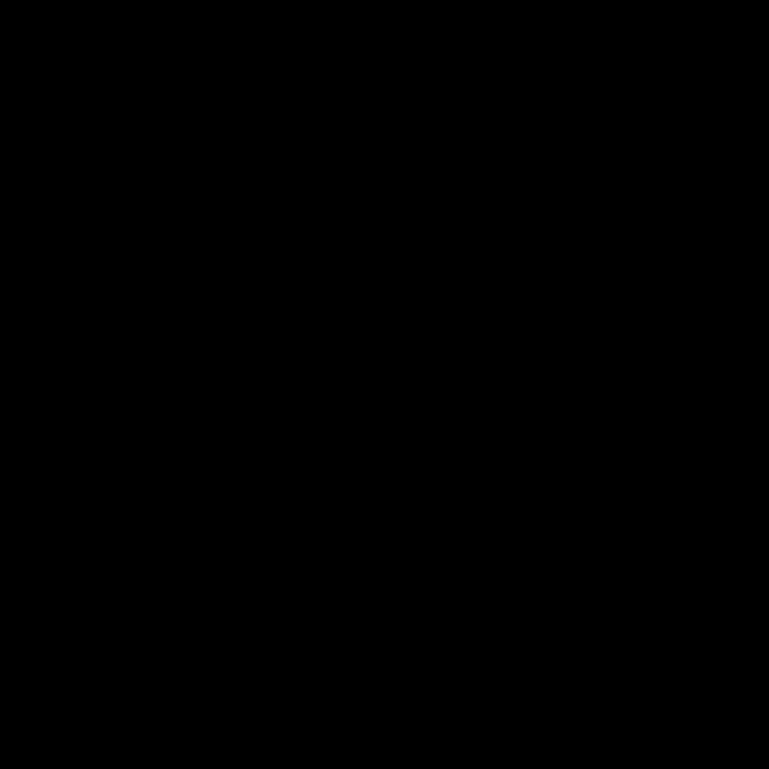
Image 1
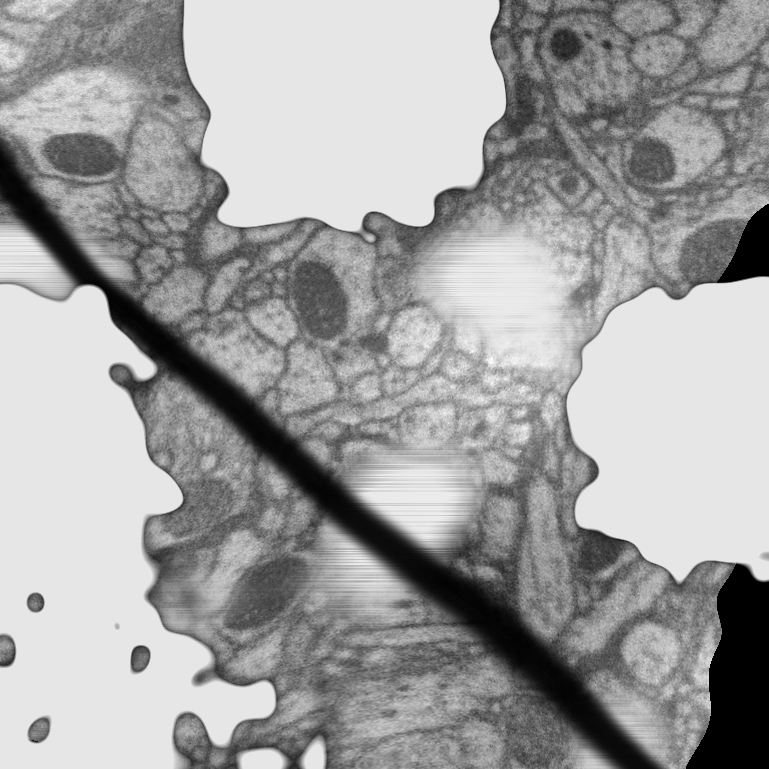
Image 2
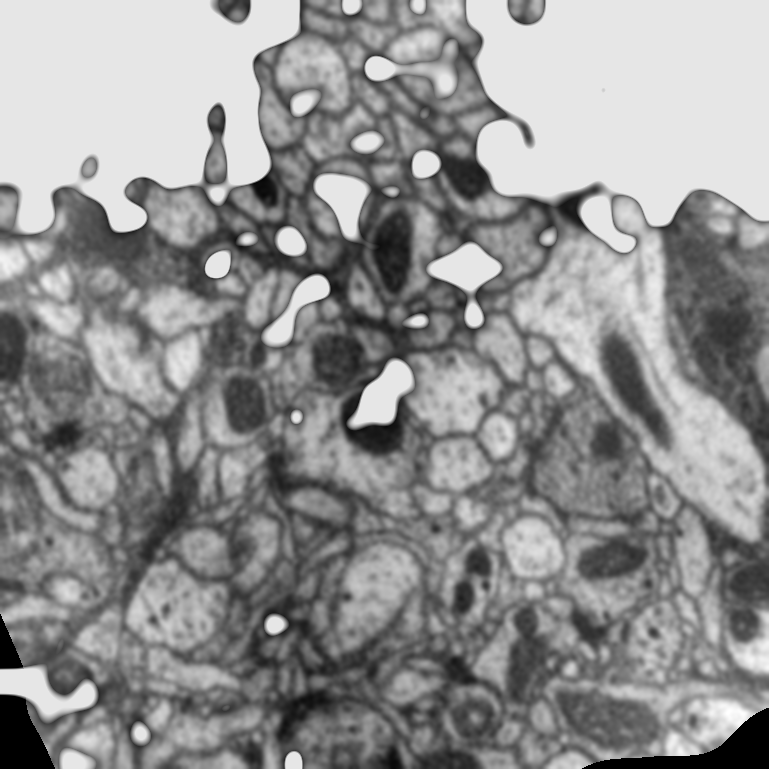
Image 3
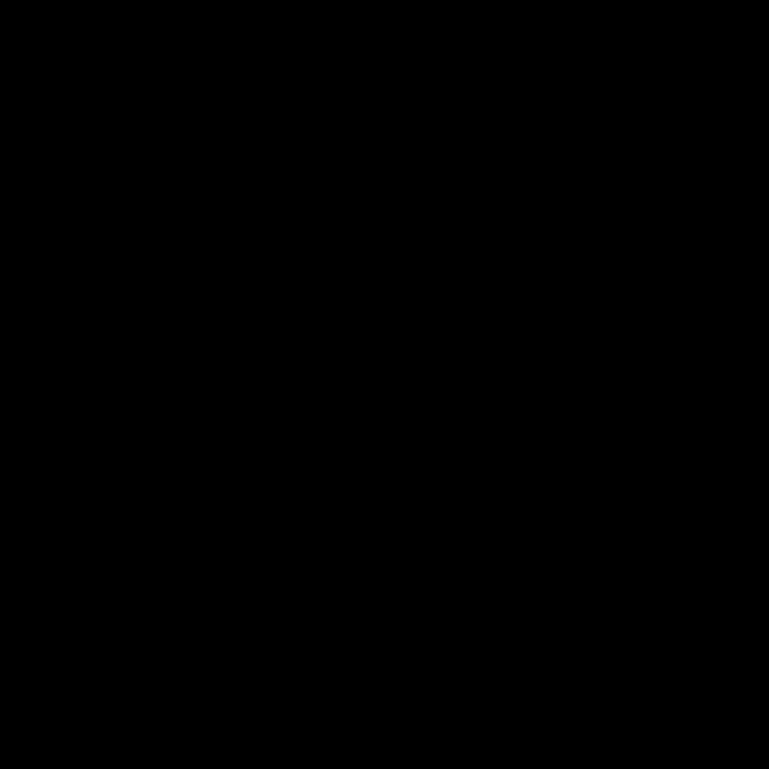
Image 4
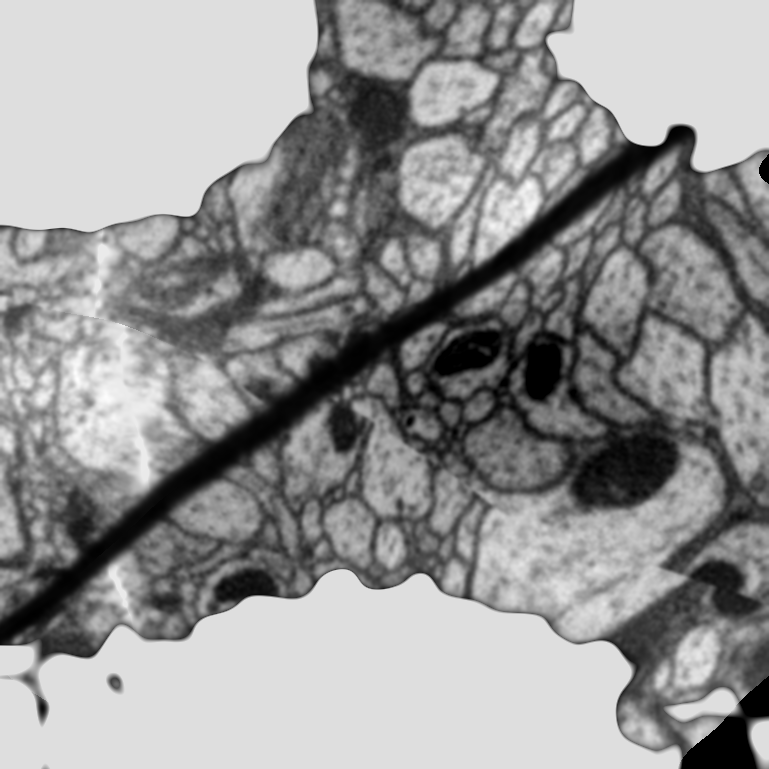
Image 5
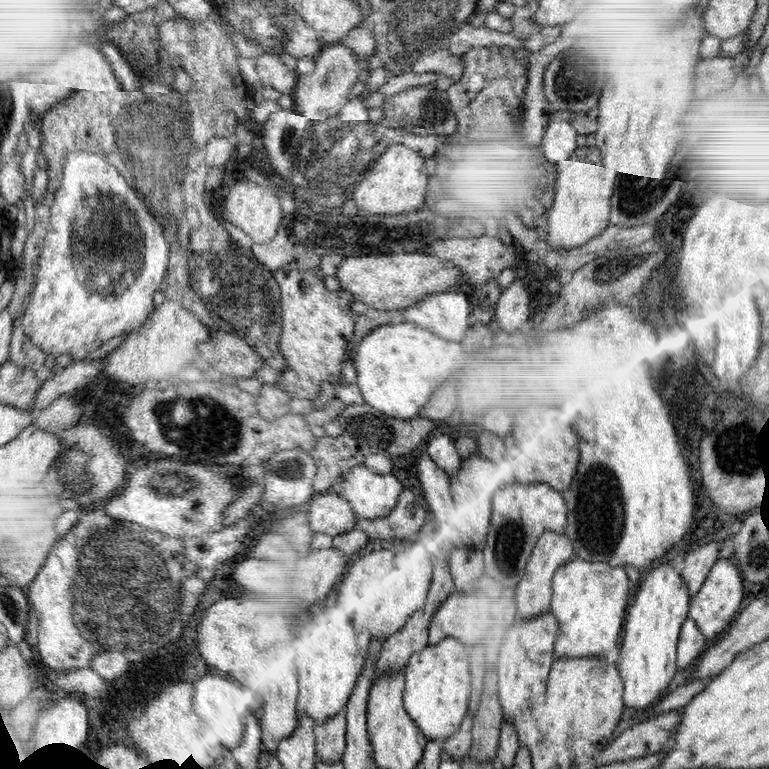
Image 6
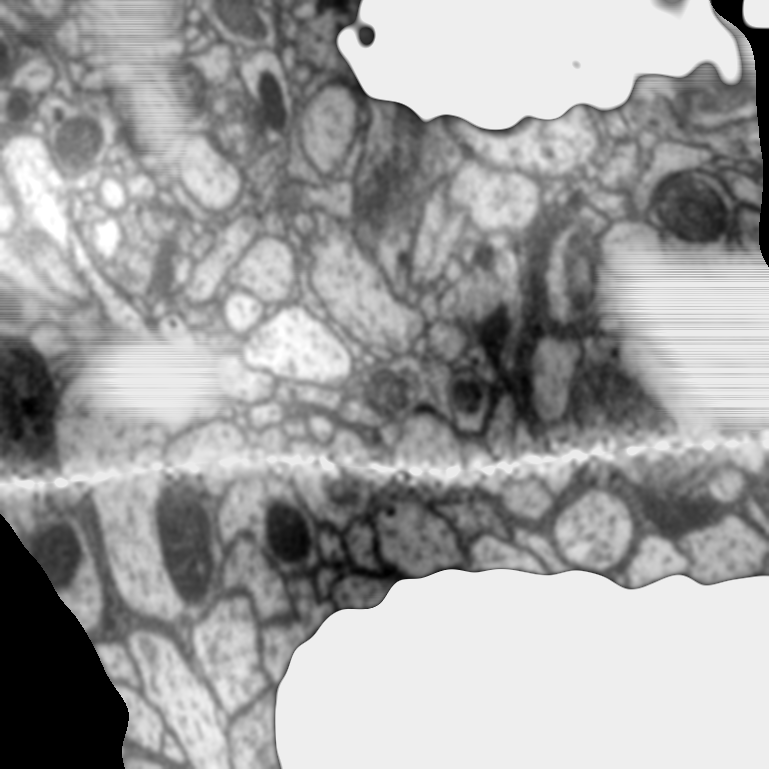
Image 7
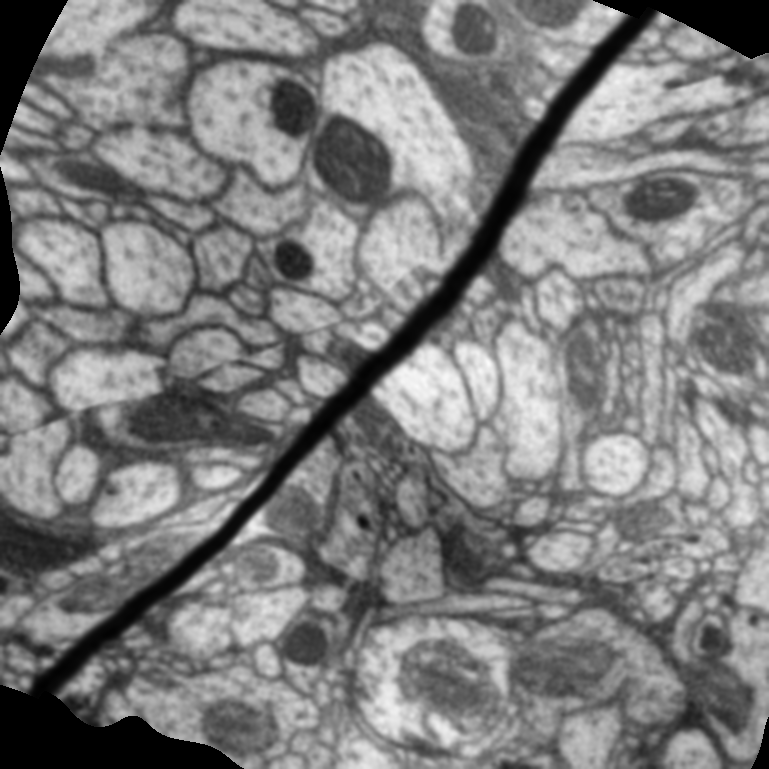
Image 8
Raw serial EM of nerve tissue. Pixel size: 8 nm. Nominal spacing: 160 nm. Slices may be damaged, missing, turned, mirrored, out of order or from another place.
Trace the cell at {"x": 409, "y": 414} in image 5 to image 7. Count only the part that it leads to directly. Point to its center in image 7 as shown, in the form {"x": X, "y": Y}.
{"x": 268, "y": 412}

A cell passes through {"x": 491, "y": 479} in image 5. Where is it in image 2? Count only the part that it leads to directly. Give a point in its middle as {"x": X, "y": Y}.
{"x": 164, "y": 177}

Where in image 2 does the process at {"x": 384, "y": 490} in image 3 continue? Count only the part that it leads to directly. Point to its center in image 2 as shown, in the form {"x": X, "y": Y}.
{"x": 306, "y": 383}

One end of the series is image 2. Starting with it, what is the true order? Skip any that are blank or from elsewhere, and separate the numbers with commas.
2, 8, 6, 7, 5, 3

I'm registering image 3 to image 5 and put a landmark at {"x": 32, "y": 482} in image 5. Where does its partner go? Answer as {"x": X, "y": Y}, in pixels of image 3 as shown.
{"x": 215, "y": 700}

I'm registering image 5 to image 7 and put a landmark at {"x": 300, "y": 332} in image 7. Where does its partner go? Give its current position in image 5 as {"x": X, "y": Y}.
{"x": 389, "y": 465}

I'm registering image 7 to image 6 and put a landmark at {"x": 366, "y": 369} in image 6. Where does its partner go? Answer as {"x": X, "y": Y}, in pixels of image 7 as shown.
{"x": 332, "y": 350}

